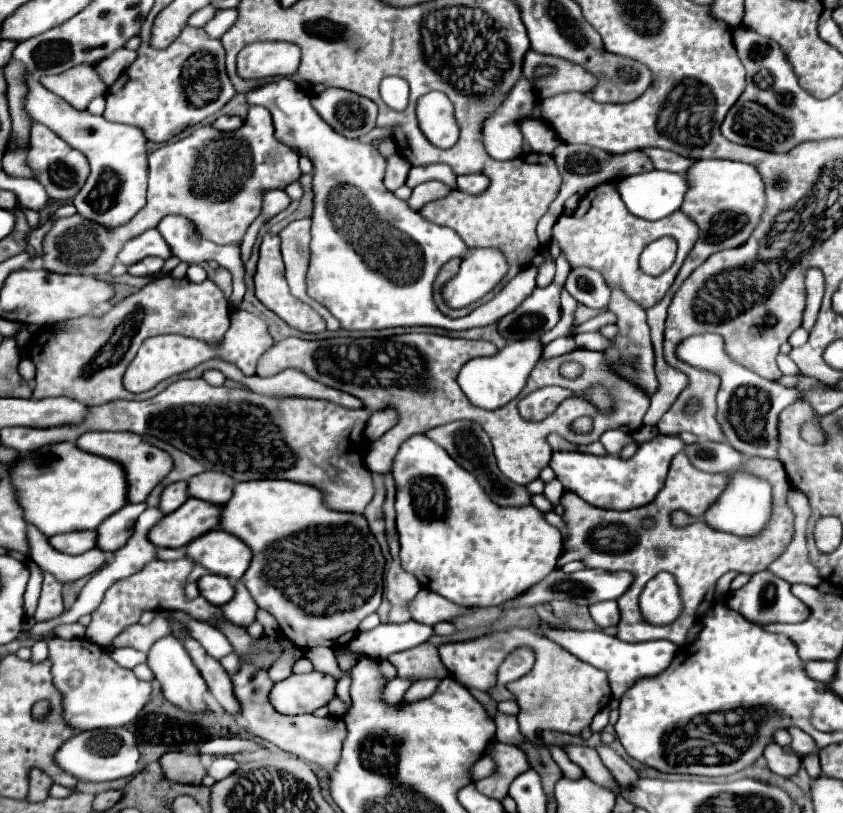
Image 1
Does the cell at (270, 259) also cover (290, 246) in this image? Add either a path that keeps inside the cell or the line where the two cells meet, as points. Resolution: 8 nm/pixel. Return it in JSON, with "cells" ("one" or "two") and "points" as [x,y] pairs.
{"cells":"two","points":[[277,231],[280,236],[287,282],[289,283],[292,295],[308,304],[311,308],[314,308],[325,319]]}

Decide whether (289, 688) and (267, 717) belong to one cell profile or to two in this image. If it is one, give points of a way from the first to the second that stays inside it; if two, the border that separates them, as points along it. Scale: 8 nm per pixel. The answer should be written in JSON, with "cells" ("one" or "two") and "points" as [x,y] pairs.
{"cells":"two","points":[[274,683],[274,686],[270,689],[268,699],[271,706],[277,712],[284,715],[313,713]]}

